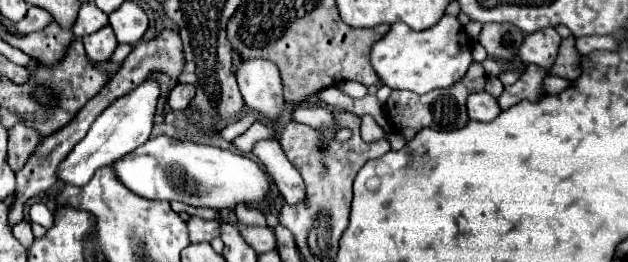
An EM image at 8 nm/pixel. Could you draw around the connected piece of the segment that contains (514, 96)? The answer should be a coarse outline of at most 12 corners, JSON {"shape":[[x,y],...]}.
{"shape":[[528,66],[498,98],[502,110],[538,100],[546,70]]}

